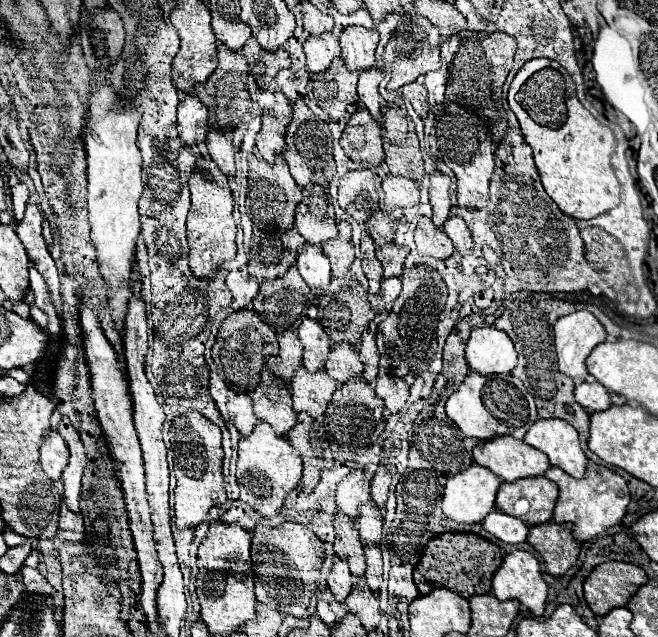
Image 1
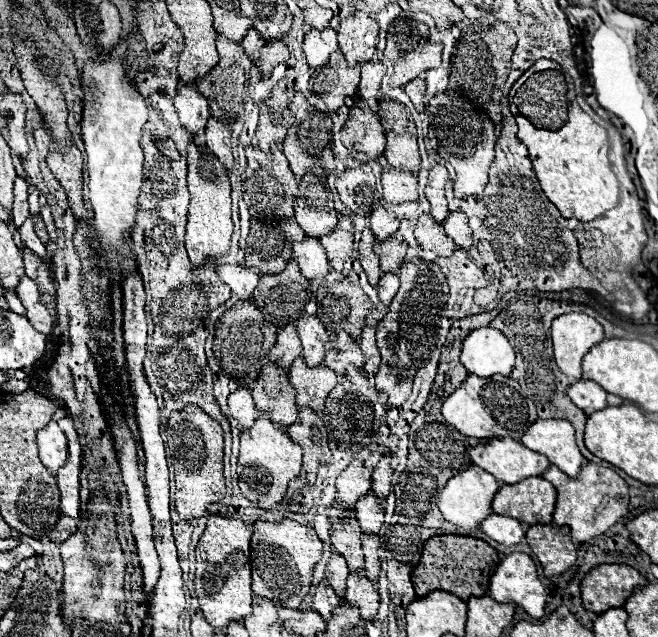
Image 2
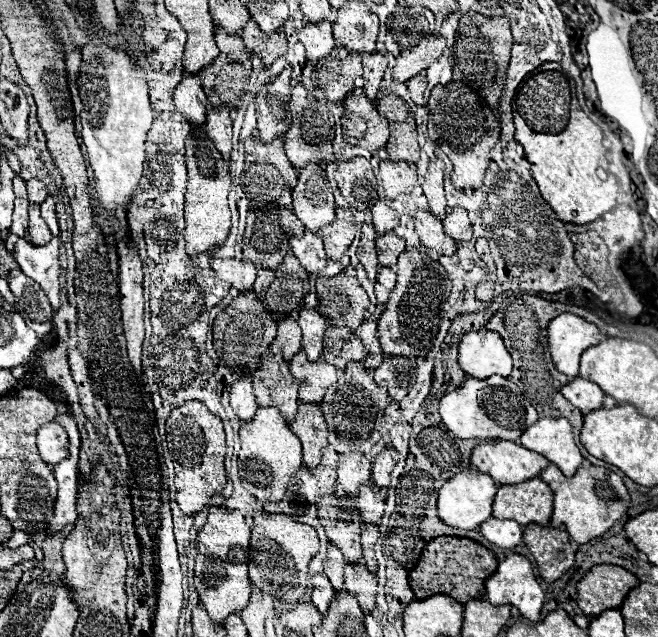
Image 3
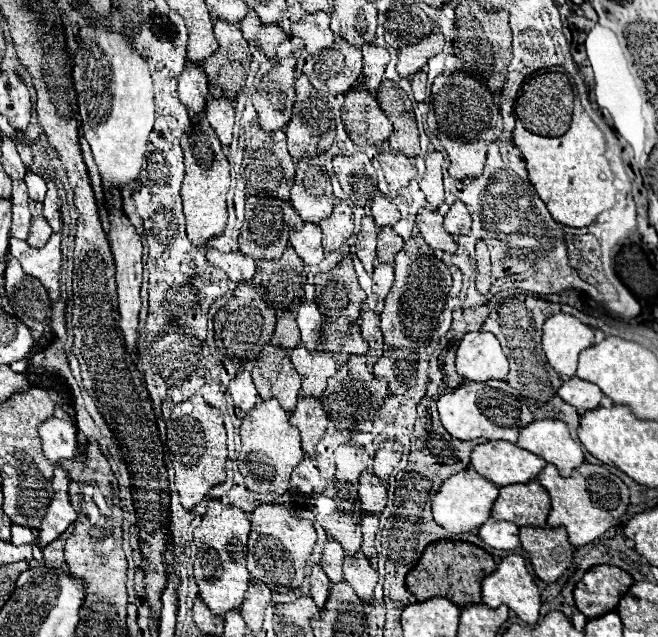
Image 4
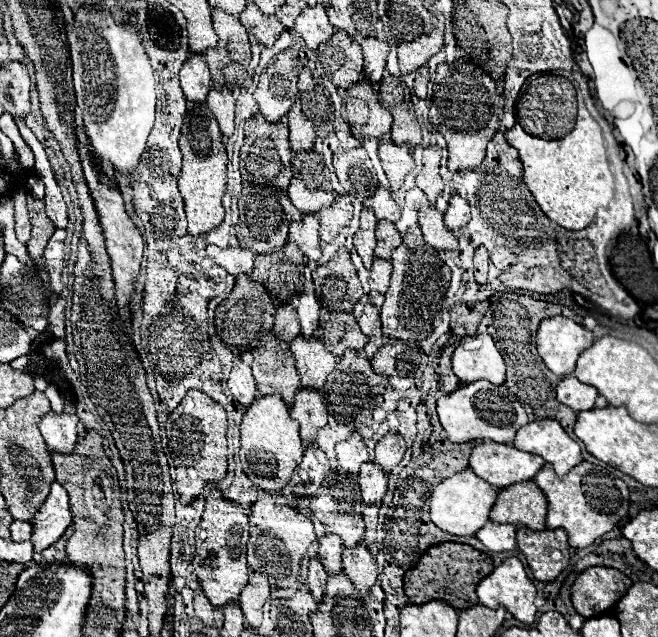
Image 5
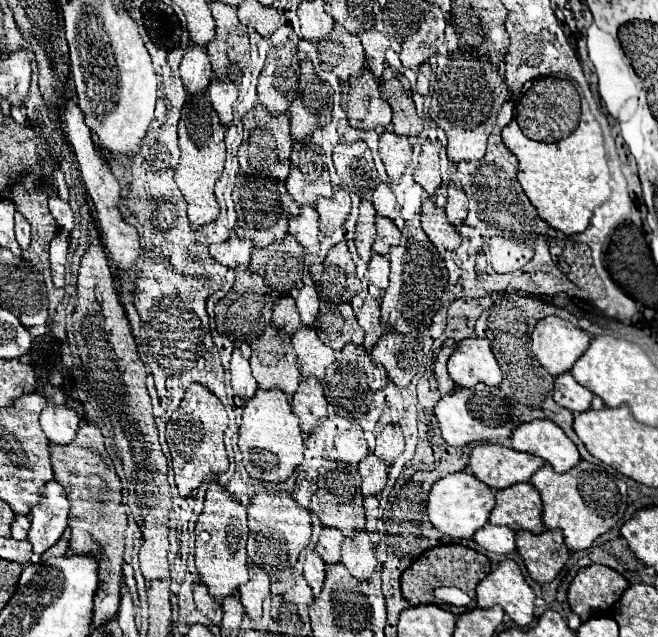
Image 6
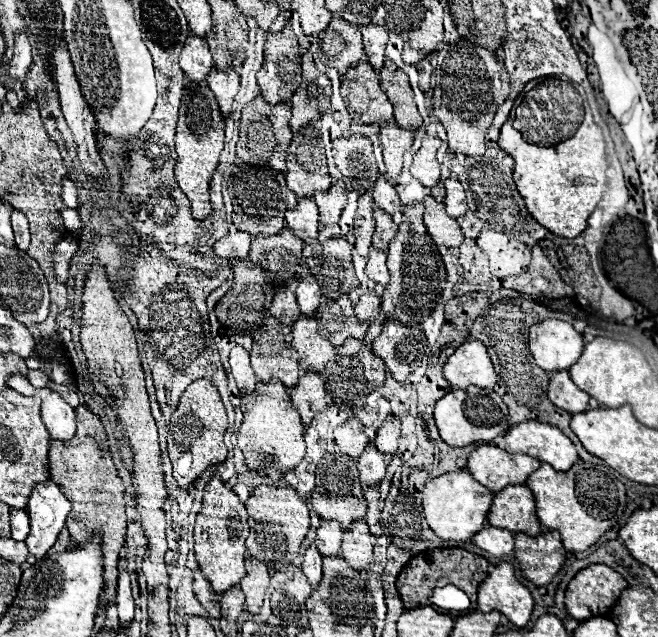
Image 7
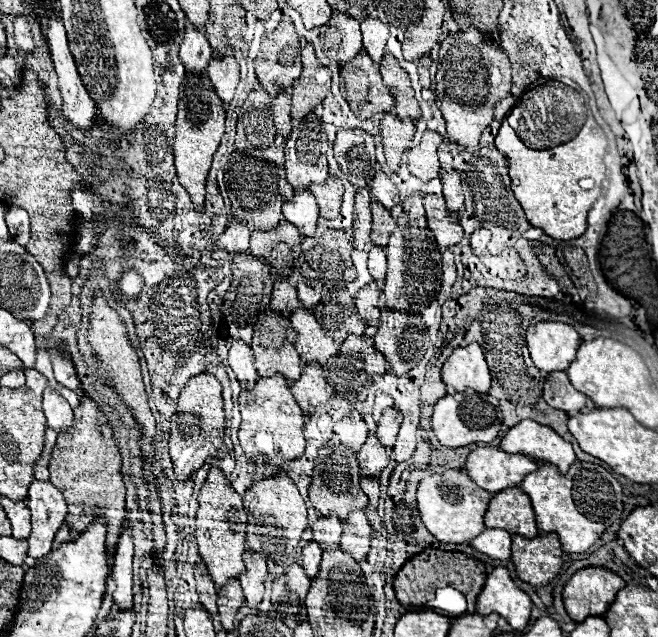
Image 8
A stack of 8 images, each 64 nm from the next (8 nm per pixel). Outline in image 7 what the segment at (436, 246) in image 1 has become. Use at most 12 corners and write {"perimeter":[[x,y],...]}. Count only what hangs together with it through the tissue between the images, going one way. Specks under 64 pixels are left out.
{"perimeter":[[424,200],[424,224],[432,240],[446,248],[464,242],[464,234],[444,204]]}

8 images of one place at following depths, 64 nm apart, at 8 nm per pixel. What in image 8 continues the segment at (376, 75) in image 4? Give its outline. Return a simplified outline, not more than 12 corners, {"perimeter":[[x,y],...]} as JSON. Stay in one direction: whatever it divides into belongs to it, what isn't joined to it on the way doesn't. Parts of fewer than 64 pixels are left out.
{"perimeter":[[378,18],[360,22],[364,50],[380,64],[388,28]]}

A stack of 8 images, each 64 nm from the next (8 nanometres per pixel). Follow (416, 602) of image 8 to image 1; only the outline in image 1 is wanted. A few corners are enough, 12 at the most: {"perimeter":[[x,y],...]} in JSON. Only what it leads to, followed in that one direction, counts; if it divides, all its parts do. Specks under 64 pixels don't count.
{"perimeter":[[472,532],[430,540],[414,570],[420,594],[488,594],[500,548]]}

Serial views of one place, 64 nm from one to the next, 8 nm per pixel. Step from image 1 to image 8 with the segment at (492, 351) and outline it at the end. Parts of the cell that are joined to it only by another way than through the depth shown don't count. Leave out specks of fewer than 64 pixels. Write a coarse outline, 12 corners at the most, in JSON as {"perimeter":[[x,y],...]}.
{"perimeter":[[482,346],[456,348],[442,366],[450,392],[488,392]]}

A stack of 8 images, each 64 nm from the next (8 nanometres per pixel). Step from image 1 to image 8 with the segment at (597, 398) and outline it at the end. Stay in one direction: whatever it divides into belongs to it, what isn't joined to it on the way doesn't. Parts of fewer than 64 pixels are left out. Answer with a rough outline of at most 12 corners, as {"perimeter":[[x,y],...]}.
{"perimeter":[[552,372],[544,400],[572,416],[586,406],[566,372]]}

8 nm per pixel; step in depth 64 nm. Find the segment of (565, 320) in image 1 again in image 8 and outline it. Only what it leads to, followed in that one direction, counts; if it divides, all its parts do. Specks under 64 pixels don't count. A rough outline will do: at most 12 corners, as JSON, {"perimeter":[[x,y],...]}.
{"perimeter":[[570,324],[528,328],[534,366],[550,374],[576,360],[582,338]]}

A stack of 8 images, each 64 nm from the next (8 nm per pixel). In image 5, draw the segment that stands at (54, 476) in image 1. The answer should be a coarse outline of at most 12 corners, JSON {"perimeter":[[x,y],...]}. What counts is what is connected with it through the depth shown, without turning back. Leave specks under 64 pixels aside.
{"perimeter":[[48,412],[38,424],[50,454],[76,444],[78,416]]}

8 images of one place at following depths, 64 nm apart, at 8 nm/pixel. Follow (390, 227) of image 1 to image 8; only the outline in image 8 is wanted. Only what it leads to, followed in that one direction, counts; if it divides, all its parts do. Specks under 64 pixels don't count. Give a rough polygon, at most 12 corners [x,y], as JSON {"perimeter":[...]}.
{"perimeter":[[382,170],[370,192],[386,210],[400,202],[396,186]]}

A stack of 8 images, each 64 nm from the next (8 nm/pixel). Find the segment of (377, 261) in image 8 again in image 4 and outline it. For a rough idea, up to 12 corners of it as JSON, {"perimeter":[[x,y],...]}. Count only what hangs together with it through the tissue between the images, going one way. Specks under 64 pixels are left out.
{"perimeter":[[376,264],[372,274],[372,290],[378,300],[388,296],[394,268]]}

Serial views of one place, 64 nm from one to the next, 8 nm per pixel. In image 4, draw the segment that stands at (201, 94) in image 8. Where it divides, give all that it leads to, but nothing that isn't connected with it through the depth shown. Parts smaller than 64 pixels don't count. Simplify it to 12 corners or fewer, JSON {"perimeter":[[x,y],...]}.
{"perimeter":[[204,114],[182,136],[186,234],[228,224],[228,160]]}

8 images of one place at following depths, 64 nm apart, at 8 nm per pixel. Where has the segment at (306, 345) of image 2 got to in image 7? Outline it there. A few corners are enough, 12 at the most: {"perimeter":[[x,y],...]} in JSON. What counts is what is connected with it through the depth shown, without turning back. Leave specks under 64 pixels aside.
{"perimeter":[[312,274],[298,280],[300,312],[314,316],[320,304],[320,286]]}

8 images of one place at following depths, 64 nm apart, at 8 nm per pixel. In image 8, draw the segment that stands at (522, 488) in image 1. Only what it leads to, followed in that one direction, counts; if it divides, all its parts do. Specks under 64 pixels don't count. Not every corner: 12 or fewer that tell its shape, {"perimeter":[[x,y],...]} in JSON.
{"perimeter":[[520,486],[492,496],[486,528],[538,536],[534,510]]}

